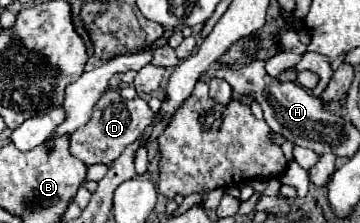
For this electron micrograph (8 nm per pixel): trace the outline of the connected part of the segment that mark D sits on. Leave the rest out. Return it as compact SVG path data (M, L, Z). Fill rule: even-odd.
M108 89L100 97L100 101L94 105L90 123L86 123L84 127L80 127L76 133L70 135L70 153L86 165L94 165L94 163L110 165L112 161L116 161L120 157L120 153L130 143L140 139L144 129L152 123L152 117L154 117L154 111L148 107L148 103L144 99L136 97L132 101L126 101L126 99L122 99L122 95L118 91Z

